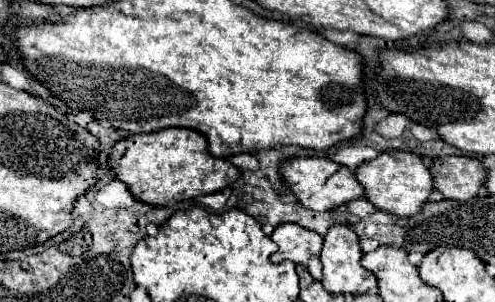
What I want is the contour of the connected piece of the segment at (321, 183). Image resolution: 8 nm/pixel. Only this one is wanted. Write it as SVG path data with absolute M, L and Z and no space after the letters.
M327 157L287 159L281 167L281 173L285 183L297 195L299 203L311 211L333 211L335 207L347 205L355 199L365 199L365 189L361 189L361 183L357 181L355 173L349 167L339 165Z

